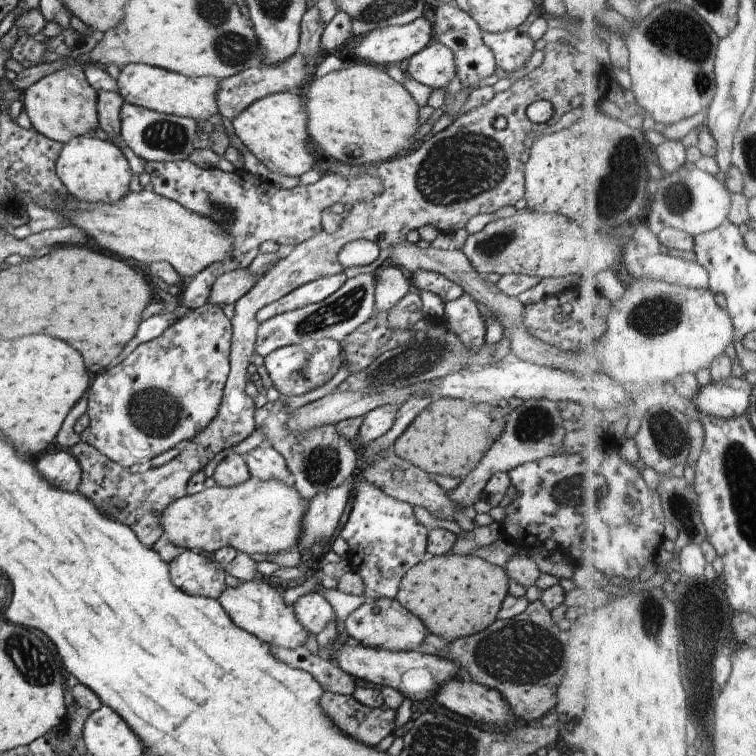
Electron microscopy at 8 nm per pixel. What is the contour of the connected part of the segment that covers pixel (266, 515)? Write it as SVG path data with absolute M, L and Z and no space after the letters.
M250 477L246 482L233 487L205 487L204 490L193 495L186 495L169 504L160 516L162 534L176 546L213 554L224 547L234 547L238 552L246 554L286 553L293 551L302 536L302 518L306 514L308 503L298 494L298 490L291 482L279 480L263 481Z

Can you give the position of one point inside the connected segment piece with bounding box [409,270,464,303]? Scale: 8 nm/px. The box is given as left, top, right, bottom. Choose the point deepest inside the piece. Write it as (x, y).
(447, 290)

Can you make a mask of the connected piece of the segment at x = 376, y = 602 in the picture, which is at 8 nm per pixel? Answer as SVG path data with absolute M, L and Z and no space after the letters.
M396 598L370 599L349 614L345 620L345 637L352 638L368 648L384 648L402 652L417 651L424 638L431 632L410 610L406 610Z

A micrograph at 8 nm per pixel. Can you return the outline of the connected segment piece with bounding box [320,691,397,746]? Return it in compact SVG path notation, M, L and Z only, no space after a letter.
M324 691L320 706L343 734L366 746L377 746L389 734L395 734L396 710L388 706L370 708L352 695Z

